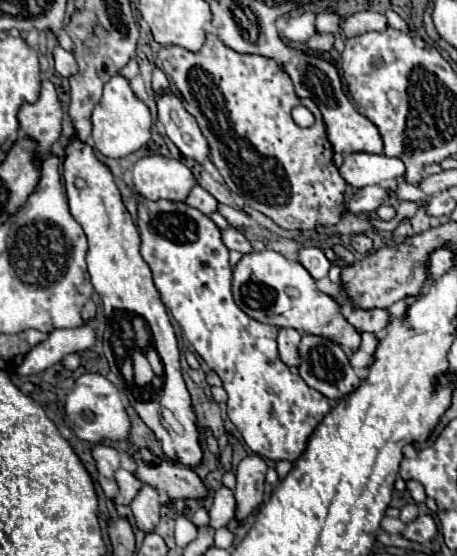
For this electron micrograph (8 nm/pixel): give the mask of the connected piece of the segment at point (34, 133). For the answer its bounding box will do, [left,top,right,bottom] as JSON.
[19,80,61,154]

